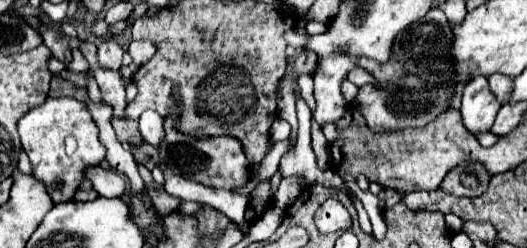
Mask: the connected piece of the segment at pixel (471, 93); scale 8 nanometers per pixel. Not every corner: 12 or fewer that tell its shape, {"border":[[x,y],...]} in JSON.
{"border":[[487,77],[463,91],[461,117],[471,135],[487,133],[501,103]]}

